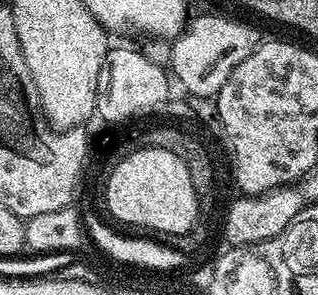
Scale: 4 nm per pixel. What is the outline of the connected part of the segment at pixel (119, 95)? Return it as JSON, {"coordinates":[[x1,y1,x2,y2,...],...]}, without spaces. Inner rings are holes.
{"coordinates":[[111,47,104,58,104,66,100,66,100,78,96,82,94,106,97,119,118,124,145,112,153,113,160,103,171,99,170,84,172,80,167,69,148,59,145,51]]}

